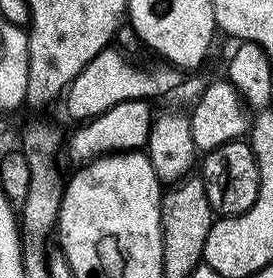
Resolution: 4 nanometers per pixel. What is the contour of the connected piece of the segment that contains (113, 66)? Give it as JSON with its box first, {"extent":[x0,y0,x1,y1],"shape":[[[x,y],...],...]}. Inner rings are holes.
{"extent":[65,46,180,121],"shape":[[[114,46],[106,47],[77,77],[71,82],[65,92],[65,104],[67,103],[67,115],[75,121],[95,119],[101,113],[113,109],[113,105],[121,105],[121,101],[133,101],[134,99],[146,99],[155,101],[158,95],[167,95],[179,83],[180,68],[172,67],[166,61],[155,61],[152,67],[138,67],[130,63],[121,52],[115,51]]]}

